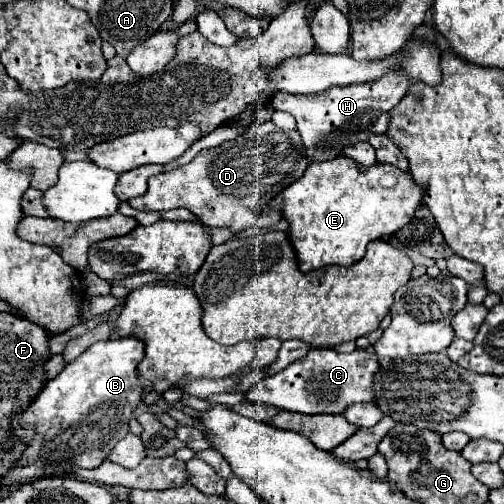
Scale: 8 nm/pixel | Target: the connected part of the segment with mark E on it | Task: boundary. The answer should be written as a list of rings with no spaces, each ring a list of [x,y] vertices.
[[[337,156],[311,162],[295,184],[271,200],[271,208],[289,220],[289,236],[297,250],[299,268],[311,272],[327,264],[351,266],[359,262],[369,242],[387,238],[413,220],[415,210],[423,204],[423,194],[425,186],[415,184],[411,172],[381,162],[363,168],[347,156]]]

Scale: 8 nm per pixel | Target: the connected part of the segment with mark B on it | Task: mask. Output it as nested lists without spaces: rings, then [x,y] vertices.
[[[125,336],[97,342],[69,362],[63,372],[45,384],[43,392],[31,402],[31,408],[13,420],[15,434],[23,436],[23,440],[31,440],[31,444],[1,482],[23,484],[45,476],[71,474],[77,466],[97,468],[113,444],[129,432],[127,422],[141,402],[137,364],[143,356],[143,340]]]

